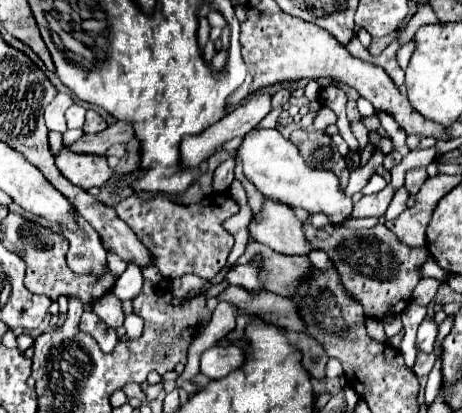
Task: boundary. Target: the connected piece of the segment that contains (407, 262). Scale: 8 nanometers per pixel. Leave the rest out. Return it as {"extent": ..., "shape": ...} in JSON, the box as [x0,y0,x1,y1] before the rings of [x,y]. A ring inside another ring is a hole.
{"extent":[304,222,430,318],"shape":[[[306,222],[304,234],[308,244],[328,254],[342,278],[344,288],[352,296],[356,296],[358,302],[364,306],[364,312],[374,318],[386,318],[404,312],[404,308],[410,304],[412,290],[420,282],[422,266],[430,258],[426,246],[404,246],[384,224],[376,224],[374,228],[348,230],[334,224],[314,228],[310,222]]]}

